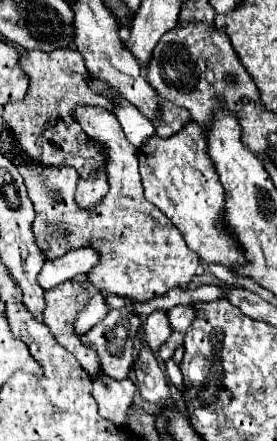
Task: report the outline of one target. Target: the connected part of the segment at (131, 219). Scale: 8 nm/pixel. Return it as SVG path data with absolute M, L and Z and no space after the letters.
M78 107L74 113L82 129L96 139L108 157L110 191L100 205L82 211L74 201L76 171L62 169L22 169L22 177L28 185L28 195L36 205L34 233L48 259L60 257L70 247L92 245L100 253L100 263L90 273L90 283L106 293L130 297L134 301L146 301L156 295L164 295L172 287L186 287L194 277L200 257L188 249L184 237L168 221L168 217L156 209L146 197L140 181L138 149L124 137L124 131L114 113L102 107Z

